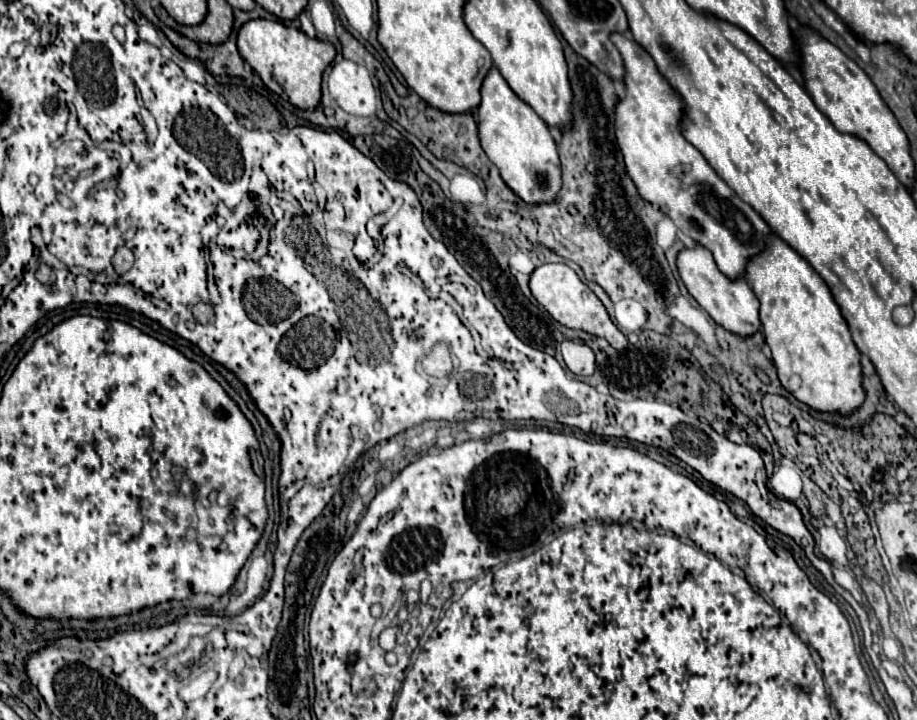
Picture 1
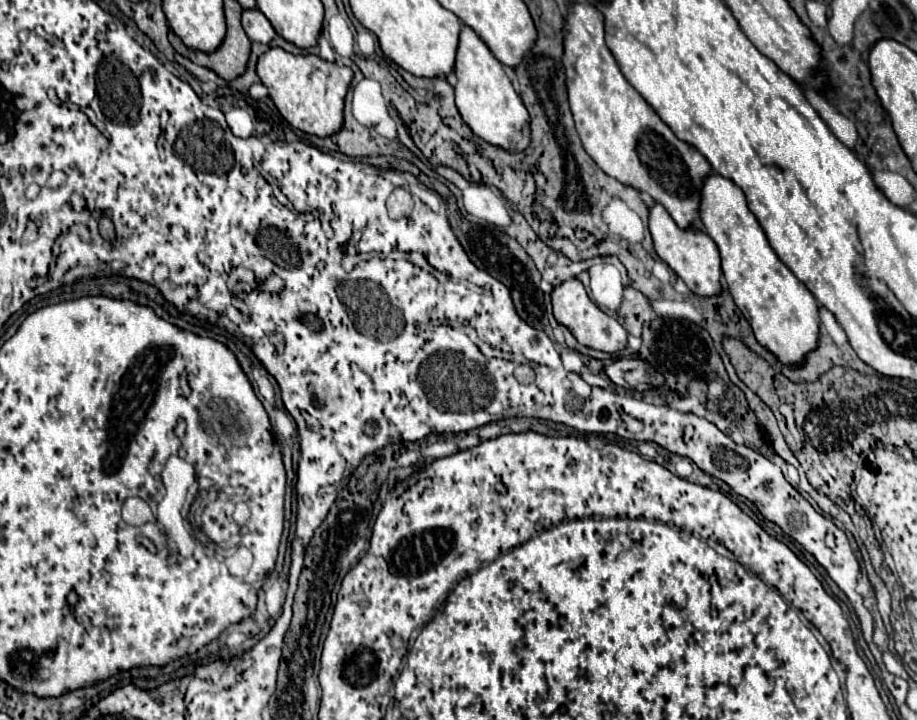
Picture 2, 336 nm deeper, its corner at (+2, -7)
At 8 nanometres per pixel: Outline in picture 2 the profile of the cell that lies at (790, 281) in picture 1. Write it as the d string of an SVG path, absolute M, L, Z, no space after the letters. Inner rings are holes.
M711 172L701 188L701 222L705 232L715 240L721 254L723 278L729 292L751 324L755 338L785 364L801 364L815 338L819 338L817 302L805 284L779 260L775 250L747 208L745 194L729 178Z

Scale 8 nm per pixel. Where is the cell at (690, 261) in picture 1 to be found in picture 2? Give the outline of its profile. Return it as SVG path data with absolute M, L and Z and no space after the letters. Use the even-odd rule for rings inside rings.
M655 202L649 208L649 232L653 238L655 252L661 260L665 260L671 270L685 280L687 288L697 296L715 296L721 290L721 258L715 242L701 228L679 228L667 210Z

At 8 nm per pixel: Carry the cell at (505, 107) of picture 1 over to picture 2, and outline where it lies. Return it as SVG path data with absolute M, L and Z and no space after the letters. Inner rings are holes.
M465 26L459 34L459 46L455 56L455 104L467 122L467 126L489 144L517 152L529 144L529 114L519 94L515 92L503 64L493 56L489 46L475 34L473 28Z

